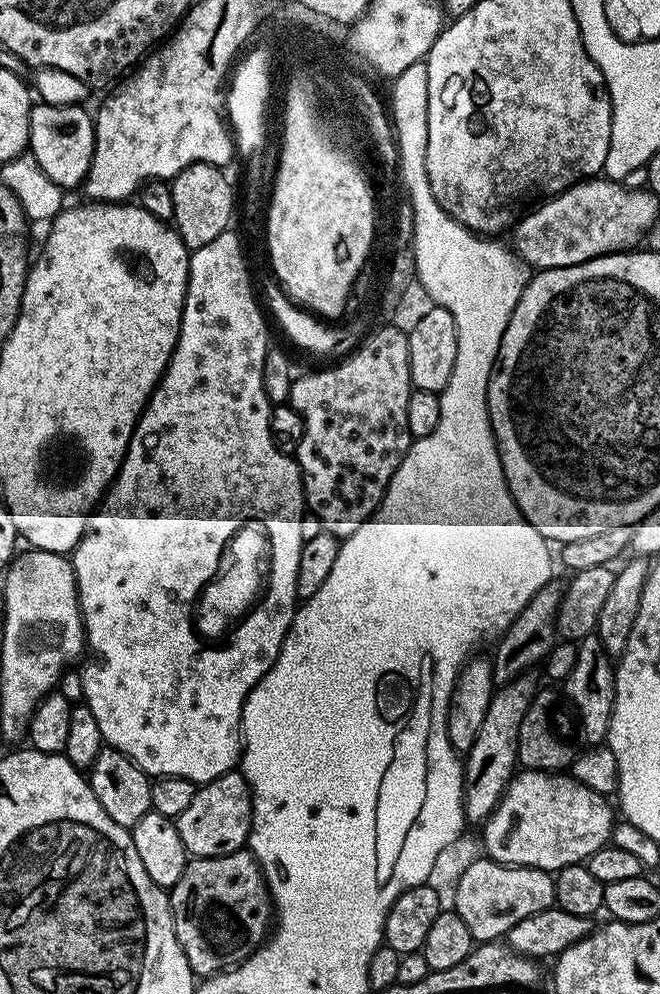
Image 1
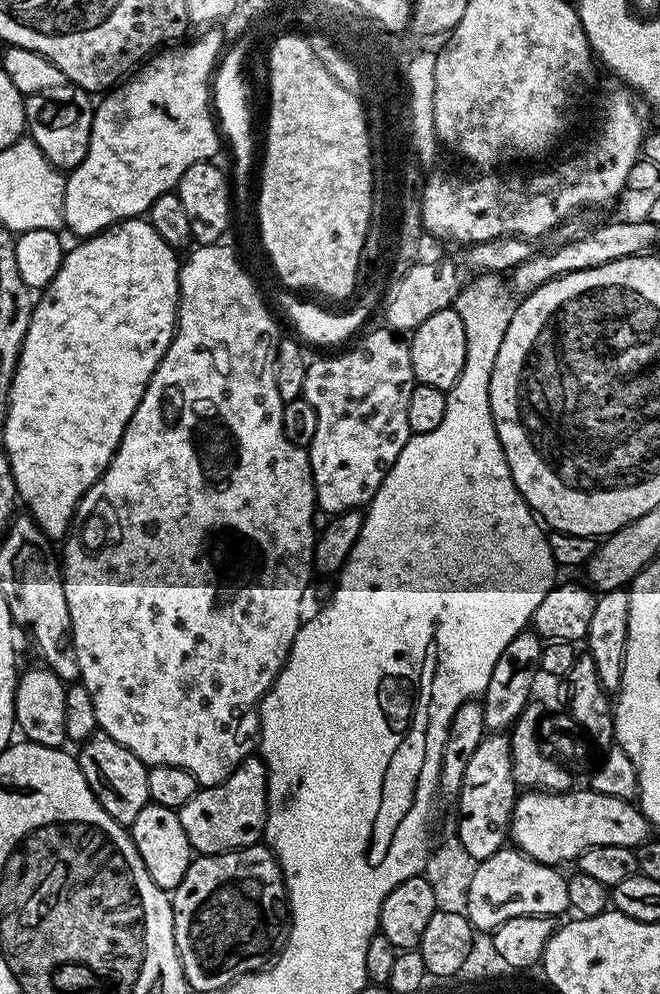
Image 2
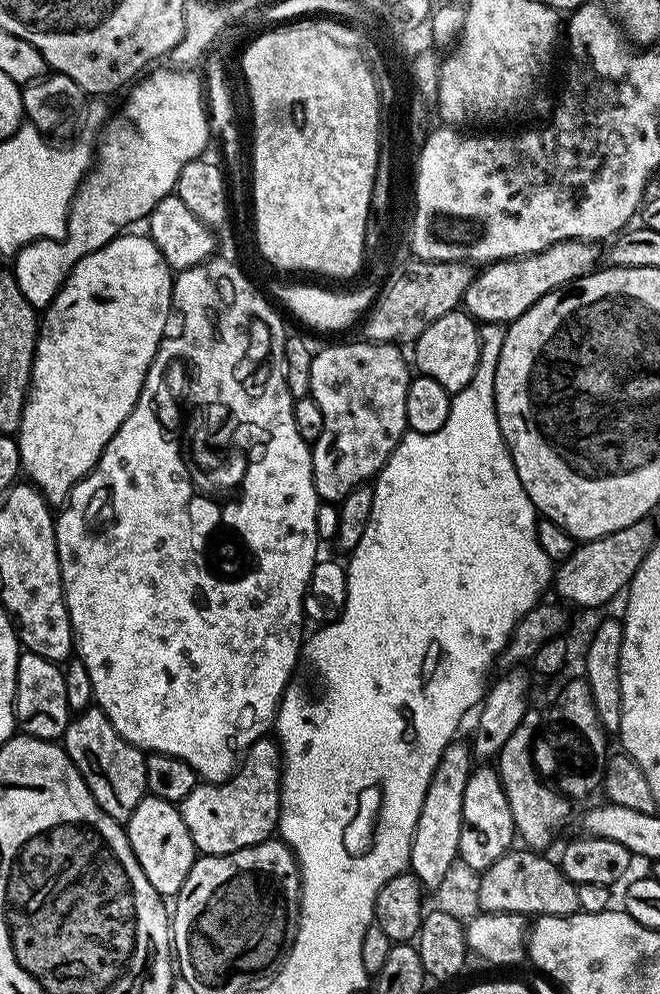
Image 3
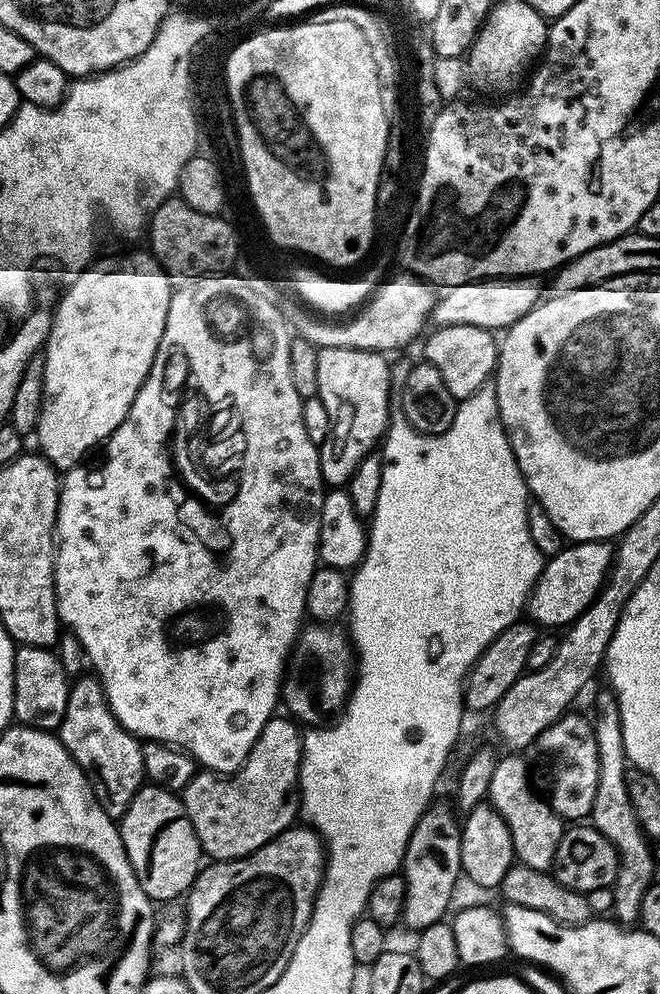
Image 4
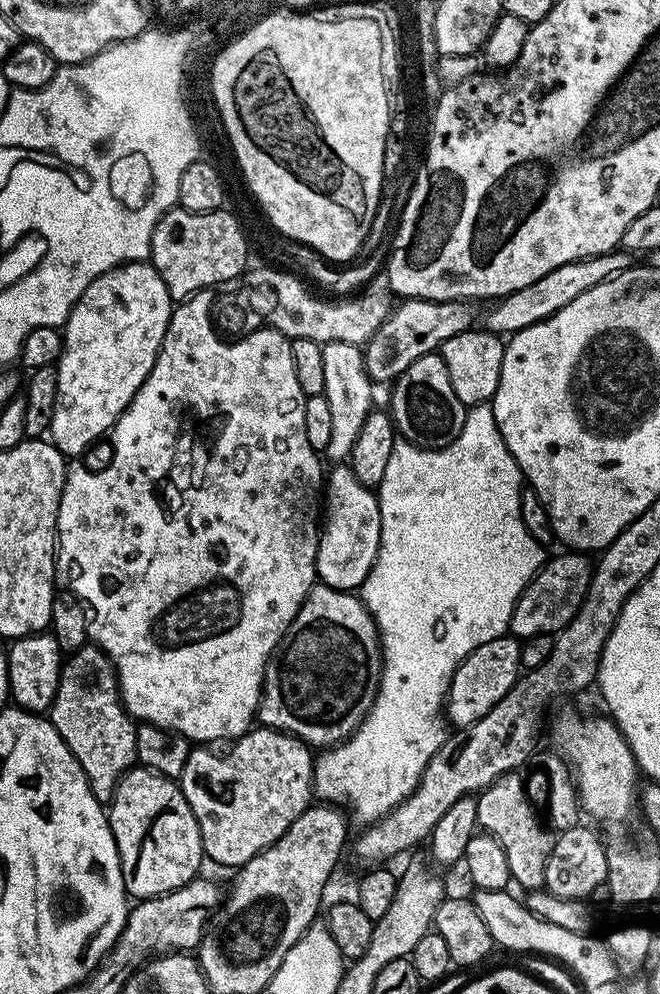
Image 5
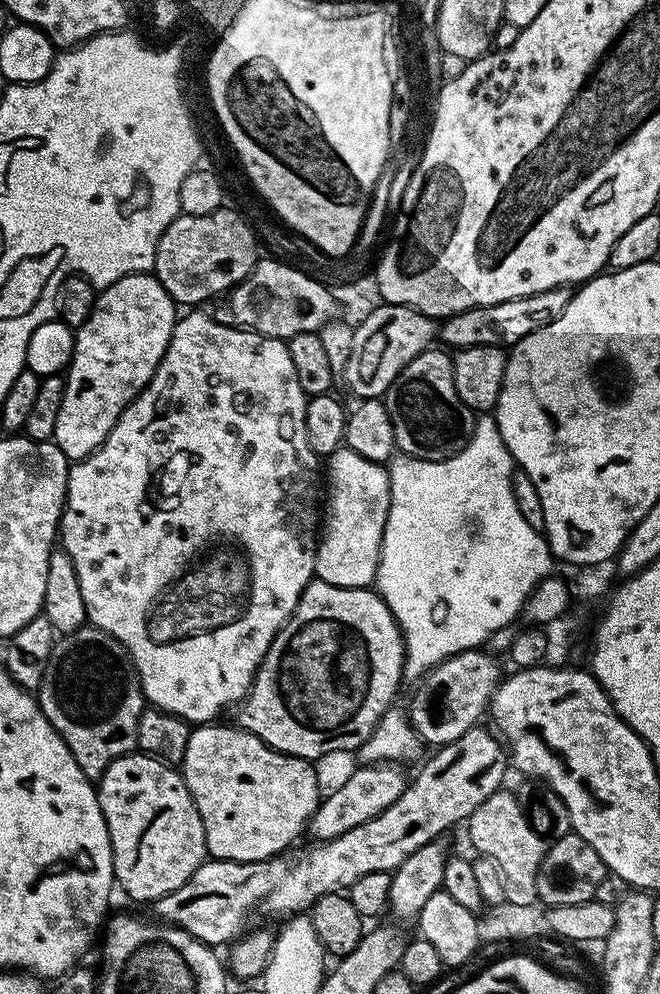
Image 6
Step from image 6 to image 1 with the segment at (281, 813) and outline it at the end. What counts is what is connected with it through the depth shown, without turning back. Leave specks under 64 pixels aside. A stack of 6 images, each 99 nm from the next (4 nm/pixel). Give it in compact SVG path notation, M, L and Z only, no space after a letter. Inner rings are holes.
M233 770L222 774L217 780L211 780L209 784L197 787L194 794L194 802L182 810L182 814L175 817L176 829L184 843L184 851L189 857L199 858L202 856L225 856L241 851L248 843L248 835L252 829L252 792L244 781L244 773Z

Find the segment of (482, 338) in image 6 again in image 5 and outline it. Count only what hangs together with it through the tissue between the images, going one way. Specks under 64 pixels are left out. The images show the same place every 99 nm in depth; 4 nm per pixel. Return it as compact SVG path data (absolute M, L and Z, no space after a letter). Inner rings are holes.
M613 250L601 256L587 256L586 259L578 262L566 262L566 266L558 266L558 270L550 270L550 274L542 274L538 282L530 286L522 286L522 290L514 290L509 296L497 299L493 303L496 305L485 316L483 313L483 331L511 334L526 330L526 326L534 326L558 314L558 310L562 310L562 306L570 306L570 302L574 302L578 294L586 294L586 290L598 286L603 280L608 280L619 272L624 272L633 267L633 264L633 253L623 250Z

